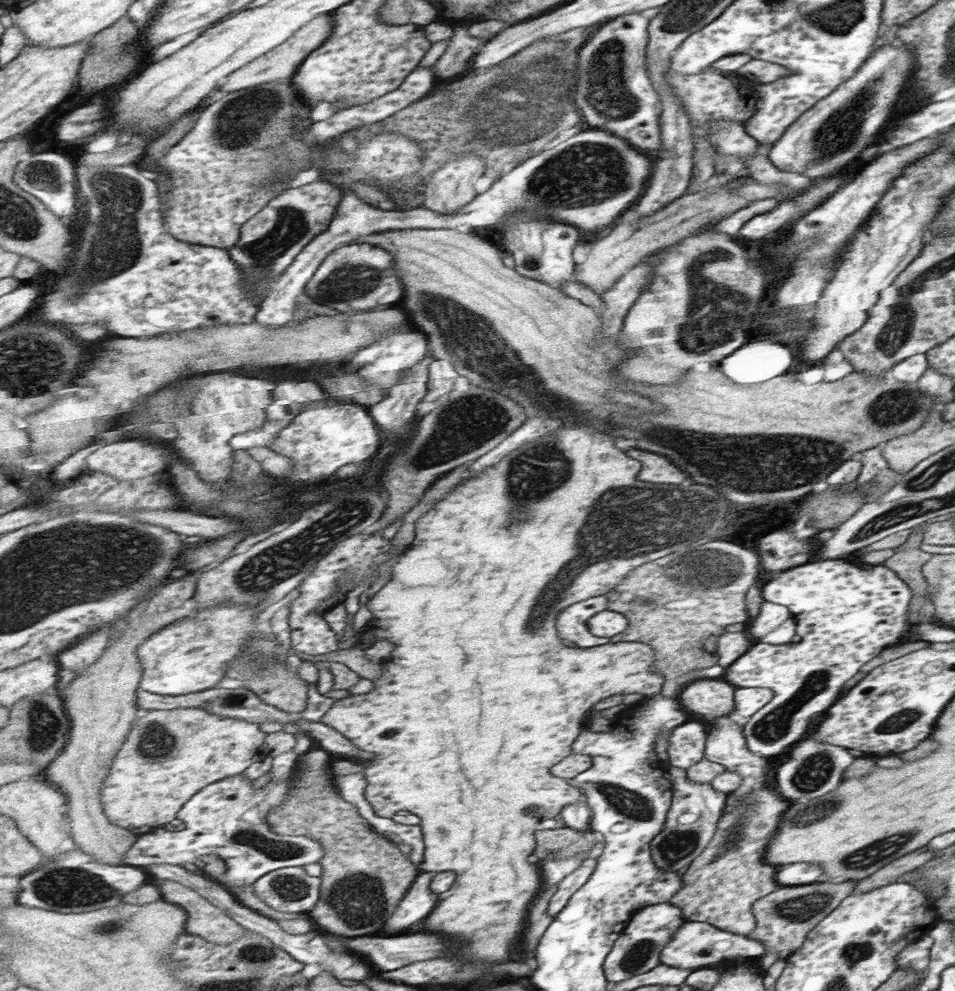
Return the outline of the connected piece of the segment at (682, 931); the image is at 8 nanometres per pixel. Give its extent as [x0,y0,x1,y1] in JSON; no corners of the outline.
[660,921,765,969]

